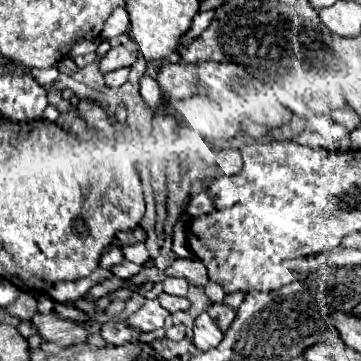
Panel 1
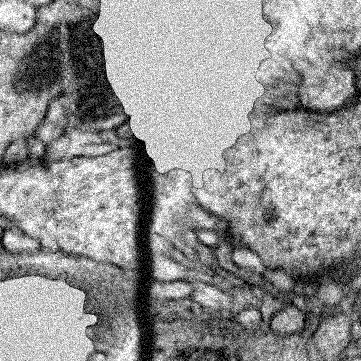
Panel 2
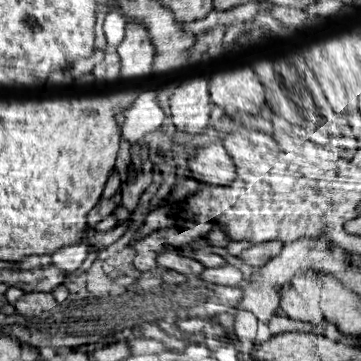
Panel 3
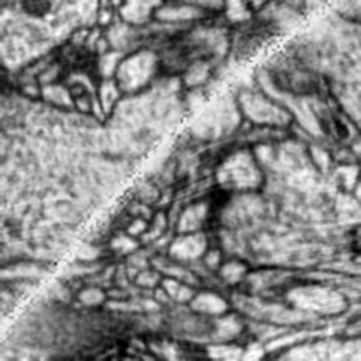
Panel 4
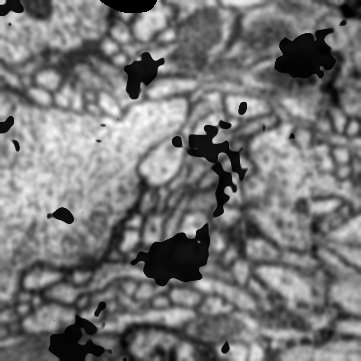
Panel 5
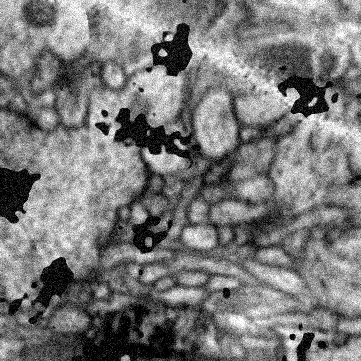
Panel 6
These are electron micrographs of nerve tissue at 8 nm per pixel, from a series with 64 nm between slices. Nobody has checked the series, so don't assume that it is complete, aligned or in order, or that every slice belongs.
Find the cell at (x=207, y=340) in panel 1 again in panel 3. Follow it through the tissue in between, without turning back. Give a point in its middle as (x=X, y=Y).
(x=223, y=277)

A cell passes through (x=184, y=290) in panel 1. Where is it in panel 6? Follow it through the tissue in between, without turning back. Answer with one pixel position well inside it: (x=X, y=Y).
(x=202, y=238)

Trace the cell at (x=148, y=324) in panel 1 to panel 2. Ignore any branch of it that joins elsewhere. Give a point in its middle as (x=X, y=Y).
(x=213, y=300)

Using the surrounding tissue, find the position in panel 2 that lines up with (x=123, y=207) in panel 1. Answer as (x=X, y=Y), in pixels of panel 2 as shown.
(x=219, y=189)

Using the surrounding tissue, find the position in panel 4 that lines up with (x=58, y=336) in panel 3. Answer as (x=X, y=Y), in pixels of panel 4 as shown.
(x=49, y=347)

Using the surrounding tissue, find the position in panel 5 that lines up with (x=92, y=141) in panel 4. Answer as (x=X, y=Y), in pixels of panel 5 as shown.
(x=110, y=139)

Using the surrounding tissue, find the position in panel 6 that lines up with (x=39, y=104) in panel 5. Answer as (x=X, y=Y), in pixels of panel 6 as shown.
(x=42, y=127)

